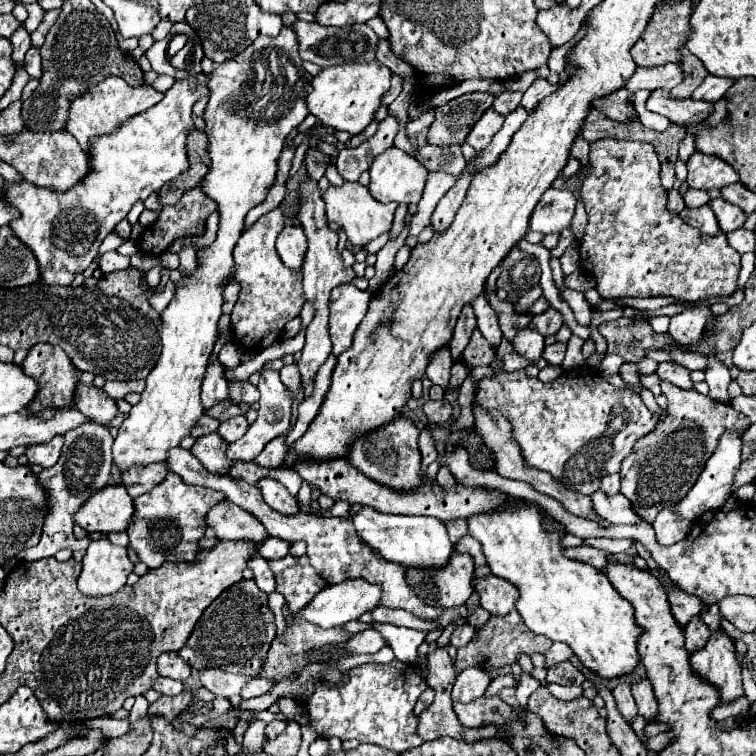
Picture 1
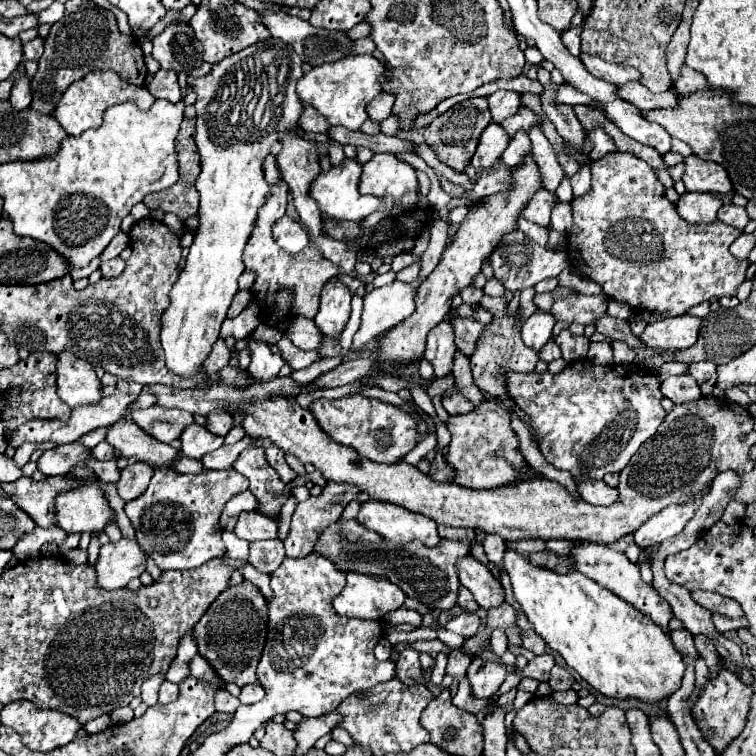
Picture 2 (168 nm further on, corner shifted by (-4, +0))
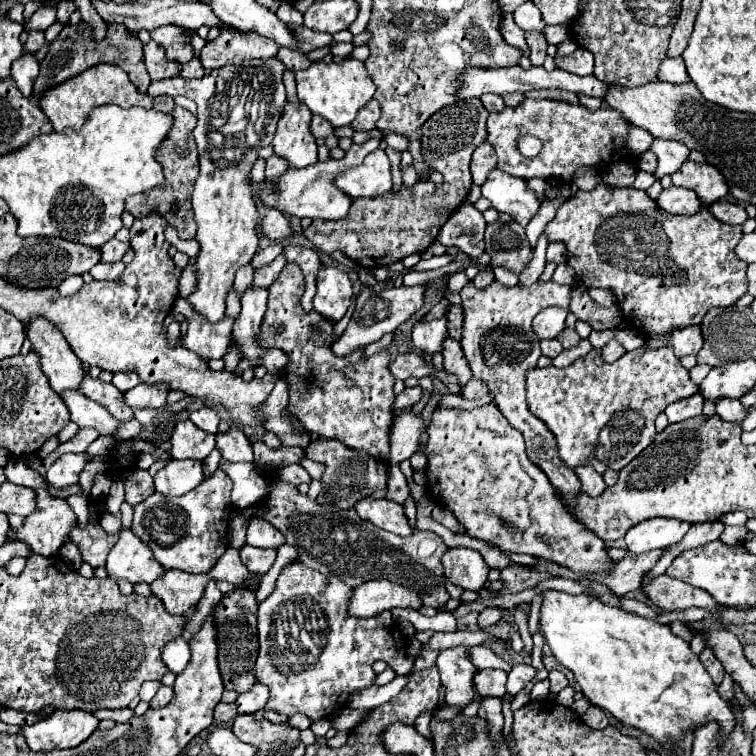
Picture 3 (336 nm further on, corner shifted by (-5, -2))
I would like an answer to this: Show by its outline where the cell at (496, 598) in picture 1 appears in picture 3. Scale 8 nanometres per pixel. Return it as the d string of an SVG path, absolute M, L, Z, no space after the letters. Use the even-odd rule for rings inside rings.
M449 548L449 552L445 552L441 562L447 580L455 586L461 586L463 590L479 592L487 582L489 566L485 564L483 556L477 550Z

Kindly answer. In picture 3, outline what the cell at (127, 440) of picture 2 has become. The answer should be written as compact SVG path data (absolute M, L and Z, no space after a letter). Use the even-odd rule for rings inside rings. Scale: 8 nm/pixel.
M65 392L65 396L61 396L61 398L67 404L67 408L71 412L71 420L77 426L95 428L101 436L117 434L117 426L121 422L117 418L113 418L101 404L89 400L81 392Z

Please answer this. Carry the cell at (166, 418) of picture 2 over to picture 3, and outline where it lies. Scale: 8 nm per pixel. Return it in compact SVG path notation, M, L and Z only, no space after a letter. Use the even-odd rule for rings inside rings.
M87 374L85 380L83 380L83 384L81 384L81 392L87 398L91 398L91 400L99 402L101 406L105 406L119 422L129 422L129 420L135 418L133 416L133 410L131 408L125 408L121 404L121 392L113 384L105 384L101 380L93 380Z

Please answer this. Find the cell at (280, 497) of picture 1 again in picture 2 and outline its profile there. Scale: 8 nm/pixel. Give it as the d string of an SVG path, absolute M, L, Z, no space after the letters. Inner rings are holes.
M248 446L240 452L240 458L236 458L232 468L250 480L250 490L262 504L272 502L272 498L280 496L284 490L284 482L268 464L264 448Z

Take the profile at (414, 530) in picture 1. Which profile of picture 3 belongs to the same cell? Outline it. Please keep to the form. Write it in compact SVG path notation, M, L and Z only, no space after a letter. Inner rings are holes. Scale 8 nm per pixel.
M363 498L355 504L355 510L363 520L373 522L381 530L389 530L389 532L399 534L399 536L411 536L413 534L413 528L409 526L405 510L397 502Z

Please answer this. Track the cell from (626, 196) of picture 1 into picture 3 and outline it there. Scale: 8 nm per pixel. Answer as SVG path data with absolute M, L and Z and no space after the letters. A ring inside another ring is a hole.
M601 182L589 192L579 190L557 210L557 216L547 224L545 234L551 242L561 240L567 246L567 262L587 288L613 290L625 322L645 336L663 334L677 326L701 324L709 308L727 308L747 292L747 264L735 256L735 246L743 236L741 226L717 222L707 208L693 216L669 214L661 210L645 190L633 186L615 188Z

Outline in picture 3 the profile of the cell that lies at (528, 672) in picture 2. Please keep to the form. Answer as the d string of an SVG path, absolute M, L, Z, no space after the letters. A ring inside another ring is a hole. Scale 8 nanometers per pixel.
M529 664L513 666L509 672L509 678L507 678L507 692L515 696L519 690L523 690L535 678L535 674L537 674L537 670Z

